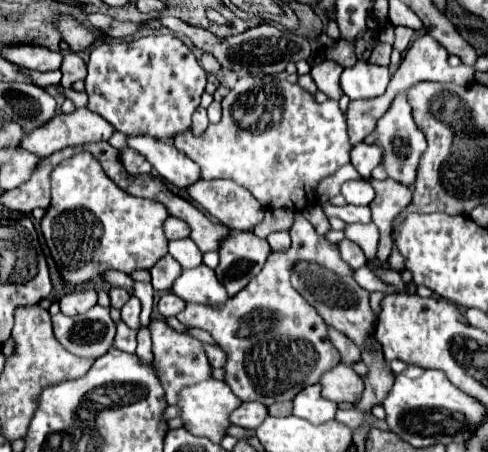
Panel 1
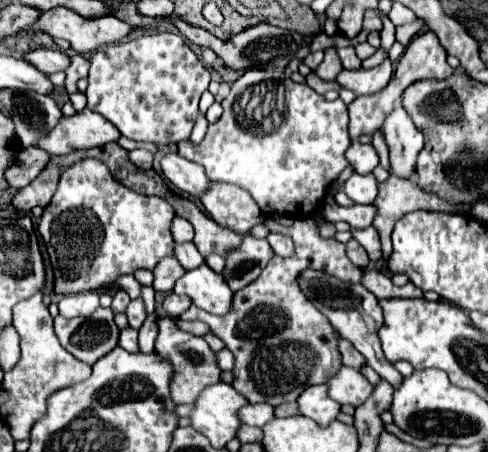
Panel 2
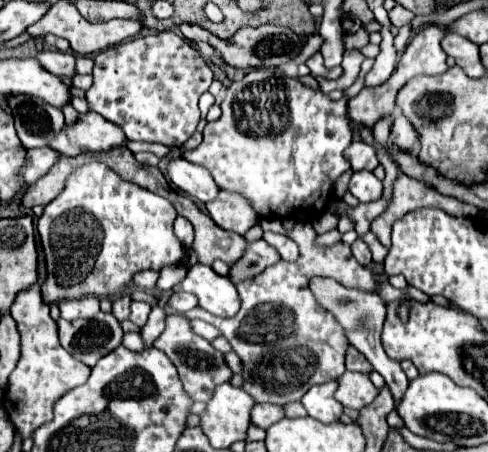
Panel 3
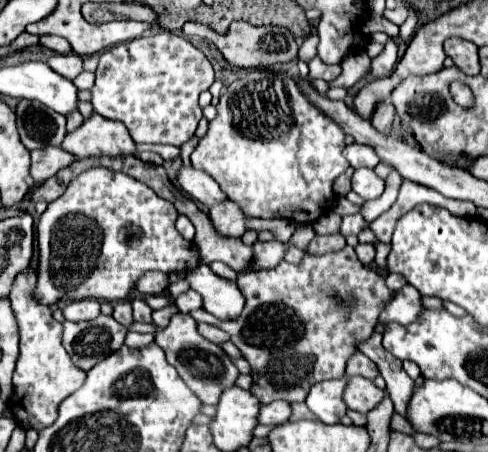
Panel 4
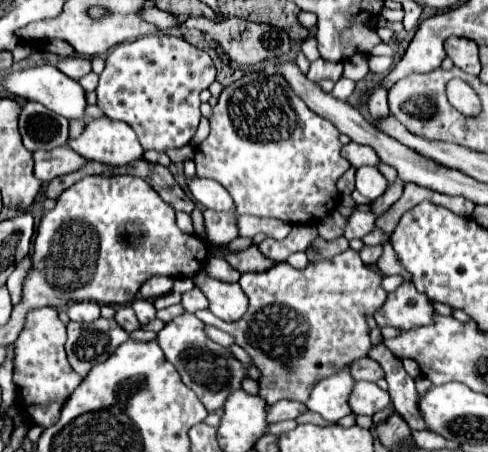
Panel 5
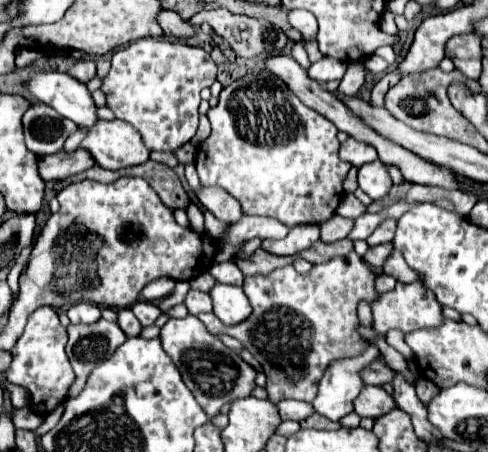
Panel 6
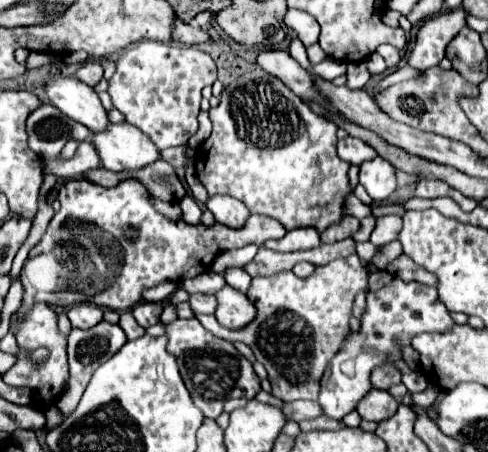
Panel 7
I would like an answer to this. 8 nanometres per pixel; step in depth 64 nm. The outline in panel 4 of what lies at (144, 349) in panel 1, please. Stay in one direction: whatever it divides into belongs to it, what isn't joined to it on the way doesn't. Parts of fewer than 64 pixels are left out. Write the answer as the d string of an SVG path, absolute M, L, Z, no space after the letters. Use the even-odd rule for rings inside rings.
M166 306L166 308L154 310L154 312L152 312L152 324L154 324L158 330L162 330L162 328L166 328L166 326L168 326L168 322L170 322L172 314L176 314L176 312L178 312L178 308L176 308L176 306Z

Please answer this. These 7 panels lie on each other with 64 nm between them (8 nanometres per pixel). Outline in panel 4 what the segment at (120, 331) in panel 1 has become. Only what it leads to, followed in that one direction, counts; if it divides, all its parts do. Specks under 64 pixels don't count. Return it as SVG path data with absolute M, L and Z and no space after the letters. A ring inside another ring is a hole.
M128 332L126 334L126 344L132 348L142 348L154 342L154 334L138 334L138 332Z

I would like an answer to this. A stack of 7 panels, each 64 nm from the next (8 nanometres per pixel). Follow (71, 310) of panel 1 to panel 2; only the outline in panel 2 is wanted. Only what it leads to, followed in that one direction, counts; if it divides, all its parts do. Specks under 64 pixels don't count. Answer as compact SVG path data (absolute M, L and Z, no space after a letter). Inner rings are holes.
M82 292L82 294L74 294L74 296L62 296L58 306L60 306L60 314L66 318L90 316L98 308L98 294Z

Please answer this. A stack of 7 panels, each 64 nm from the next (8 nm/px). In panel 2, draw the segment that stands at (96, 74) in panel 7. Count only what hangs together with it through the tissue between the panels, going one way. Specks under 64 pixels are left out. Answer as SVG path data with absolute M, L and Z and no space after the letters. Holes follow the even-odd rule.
M38 48L38 50L32 50L32 52L16 54L16 58L22 58L26 62L30 62L36 70L40 70L44 74L60 72L60 70L66 70L66 66L68 66L68 54L62 52L62 50Z

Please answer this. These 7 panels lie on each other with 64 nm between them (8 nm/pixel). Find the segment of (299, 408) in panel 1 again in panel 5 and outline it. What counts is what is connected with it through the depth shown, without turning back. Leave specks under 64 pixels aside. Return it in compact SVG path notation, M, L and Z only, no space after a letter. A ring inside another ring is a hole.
M346 366L336 376L324 378L314 386L306 402L306 408L318 412L328 422L338 422L340 418L352 412L348 406L348 396L352 392L352 386L354 386L354 378L350 376Z

